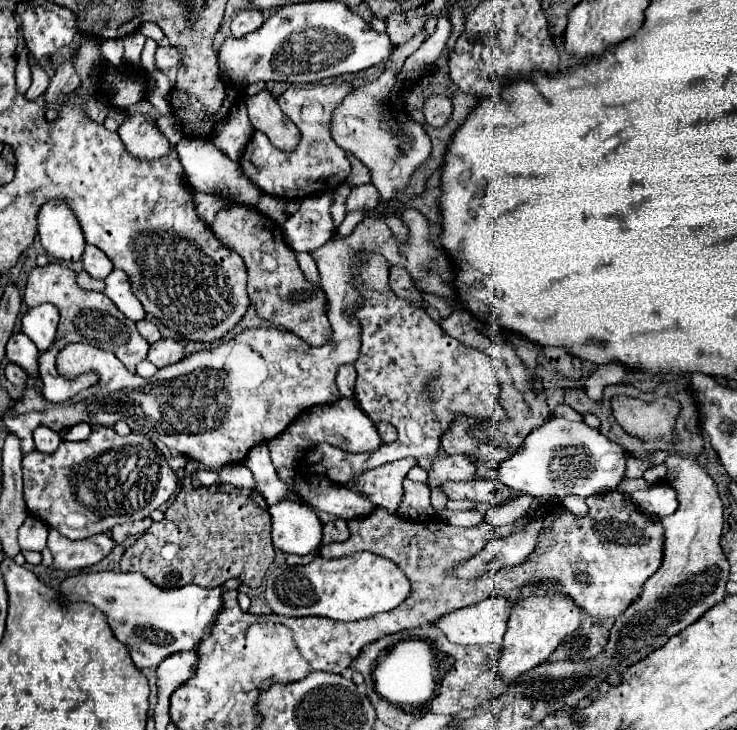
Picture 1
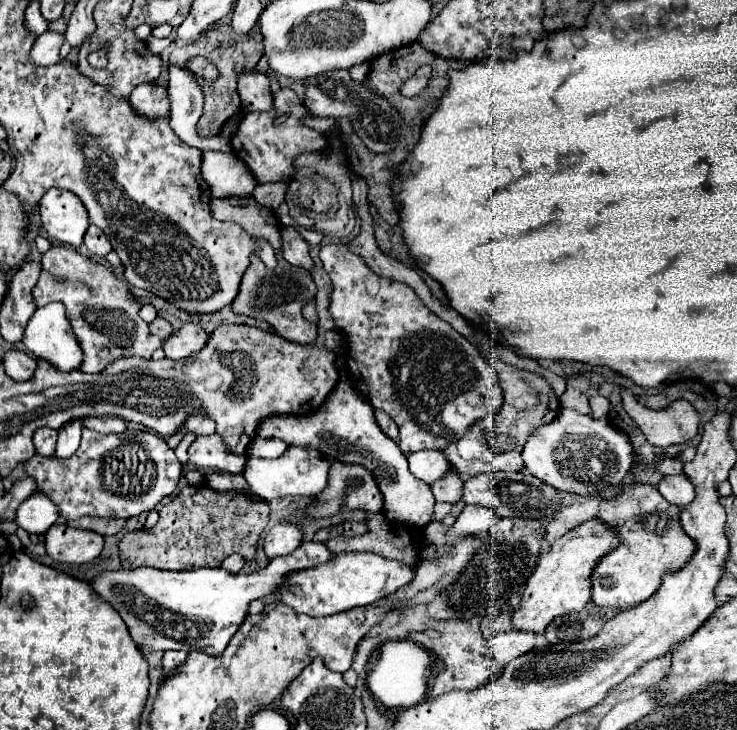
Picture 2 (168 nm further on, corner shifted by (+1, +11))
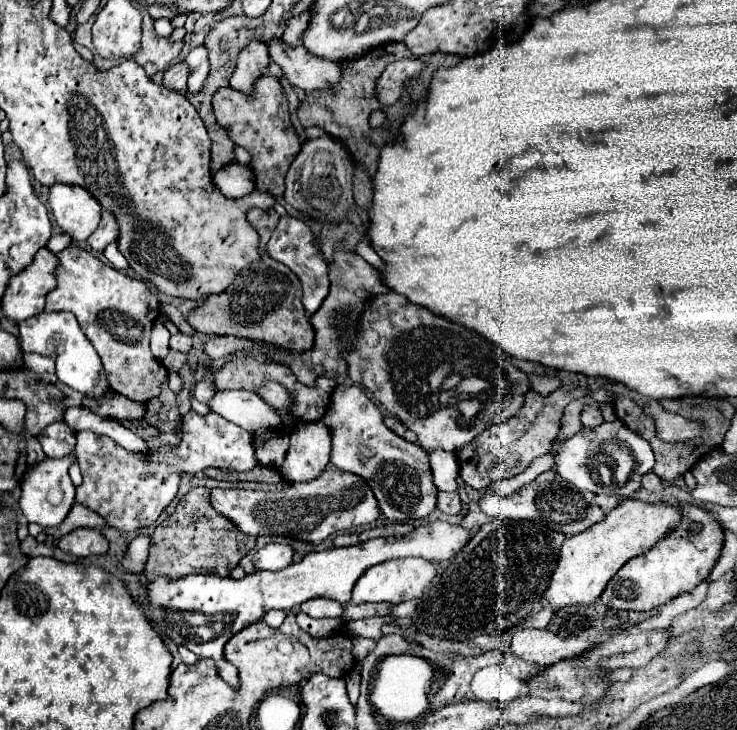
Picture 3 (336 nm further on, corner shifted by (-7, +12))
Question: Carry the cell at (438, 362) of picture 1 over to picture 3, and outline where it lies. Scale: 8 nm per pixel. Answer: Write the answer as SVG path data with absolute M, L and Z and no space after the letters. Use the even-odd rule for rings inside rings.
M396 292L376 296L368 302L354 350L346 350L344 358L348 360L352 382L362 384L368 392L372 392L372 396L384 406L388 414L396 416L402 424L416 432L418 444L426 452L460 450L486 428L516 416L524 404L526 392L530 390L530 378L512 362L508 362L498 348L492 348L488 340L472 334L472 330L460 324L434 316L426 308L408 302ZM468 402L476 402L478 412L462 412L462 406Z

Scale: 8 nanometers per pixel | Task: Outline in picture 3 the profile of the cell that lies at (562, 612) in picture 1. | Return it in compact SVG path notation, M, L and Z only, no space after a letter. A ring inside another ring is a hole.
M622 500L600 524L588 528L588 532L576 534L562 544L558 568L544 594L544 602L562 608L568 604L590 604L606 588L608 580L632 558L650 550L654 544L664 540L682 520L682 512L672 504L648 504L640 500Z

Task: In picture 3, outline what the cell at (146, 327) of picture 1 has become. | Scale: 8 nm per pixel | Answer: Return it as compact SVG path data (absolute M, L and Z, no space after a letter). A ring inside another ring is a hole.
M176 334L176 336L170 338L170 348L178 350L182 354L188 354L190 348L192 348L192 338L186 336L186 334Z

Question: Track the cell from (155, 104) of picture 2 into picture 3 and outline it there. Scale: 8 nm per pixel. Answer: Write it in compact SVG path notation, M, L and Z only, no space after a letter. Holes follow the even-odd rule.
M176 62L168 68L168 72L164 72L164 86L176 92L186 92L186 80L188 80L188 66L186 62Z

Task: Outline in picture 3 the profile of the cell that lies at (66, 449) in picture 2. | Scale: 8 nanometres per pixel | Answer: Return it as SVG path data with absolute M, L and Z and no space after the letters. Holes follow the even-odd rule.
M70 456L68 460L44 458L42 462L36 462L26 470L22 484L20 484L20 488L22 488L20 508L28 522L36 522L36 524L48 528L48 526L62 524L62 520L68 516L68 512L74 504L74 492L76 492L72 486L72 480L68 476L68 468L74 460L76 460L76 456Z

